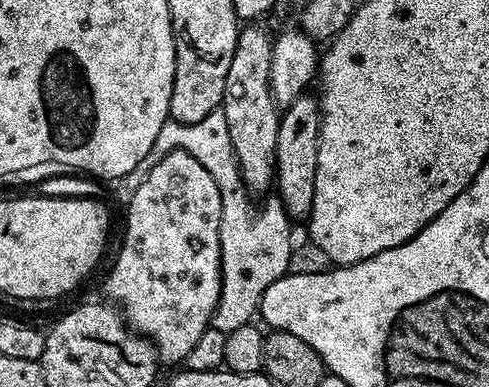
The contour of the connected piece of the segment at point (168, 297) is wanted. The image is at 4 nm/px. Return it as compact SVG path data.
M177 150L177 152L162 157L149 170L148 177L137 186L136 193L132 196L132 203L128 206L128 225L124 228L124 245L121 246L120 253L116 256L116 265L113 266L112 273L108 276L108 292L113 296L111 299L122 309L122 315L128 327L133 332L138 332L141 336L146 336L152 341L152 347L155 348L157 357L163 363L164 360L168 364L182 363L199 346L204 331L209 331L212 317L215 316L216 310L220 306L220 295L222 295L224 286L224 271L221 268L220 254L220 227L222 222L222 194L218 190L218 182L214 182L210 170L206 170L206 166L199 164L189 152L183 150Z

